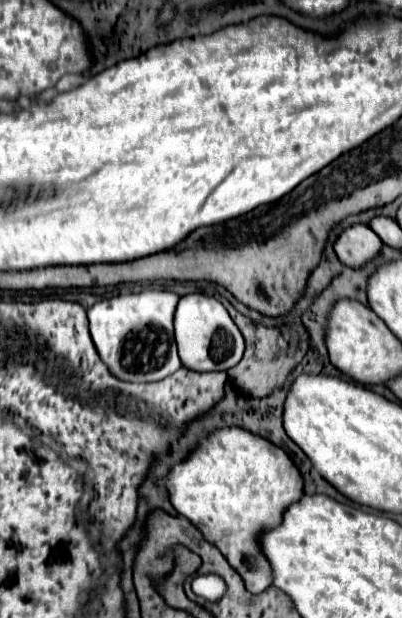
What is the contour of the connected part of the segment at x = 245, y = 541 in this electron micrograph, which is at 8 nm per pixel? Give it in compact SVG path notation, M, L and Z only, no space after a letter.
M235 427L215 431L193 451L193 455L189 455L189 459L173 467L167 479L167 487L175 511L187 517L195 527L199 527L203 537L223 553L229 565L241 575L247 591L263 593L267 587L271 587L273 571L271 571L271 563L261 551L259 539L263 531L275 529L281 523L287 507L297 503L305 493L303 477L299 469L293 465L293 461L289 459L289 455L285 455L281 447L275 447L263 437L251 435L249 431L235 429Z

